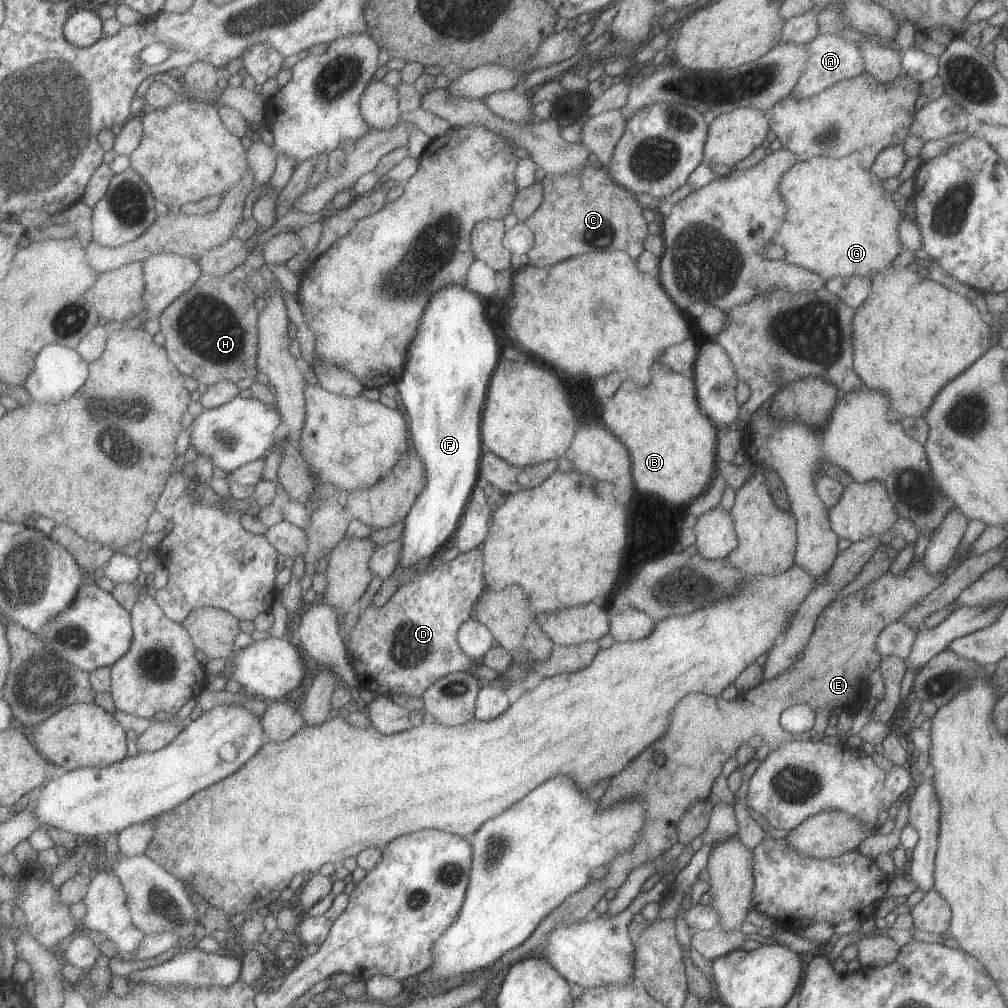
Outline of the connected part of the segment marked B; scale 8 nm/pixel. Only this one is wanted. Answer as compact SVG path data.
M661 362L653 366L651 374L652 380L648 386L638 386L632 380L626 380L612 398L601 398L602 419L613 434L618 434L618 438L630 446L633 483L638 486L638 490L656 492L670 500L670 503L688 505L700 494L707 493L714 461L718 460L719 428L702 412L693 378L670 372L670 368Z

